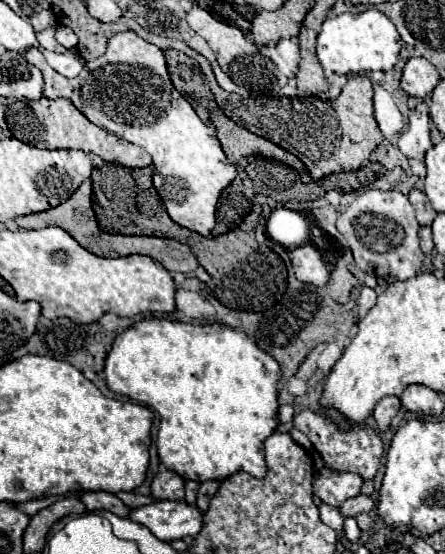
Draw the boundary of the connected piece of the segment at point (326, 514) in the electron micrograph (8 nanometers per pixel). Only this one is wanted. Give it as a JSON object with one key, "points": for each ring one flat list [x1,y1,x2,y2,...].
{"points":[[323,503,323,505,319,507,319,511,321,511,321,521,323,521,325,525,329,525,329,527,335,529,335,531,341,531,341,529,343,529,343,515,339,513,337,507]]}

